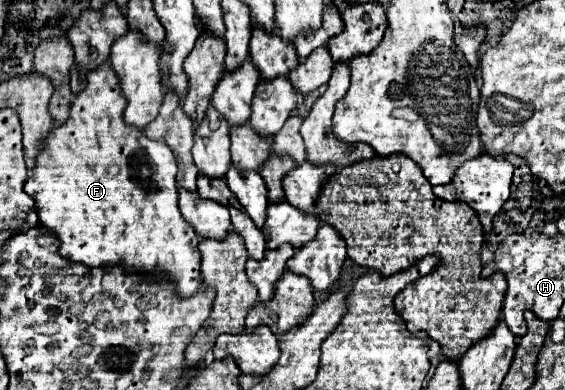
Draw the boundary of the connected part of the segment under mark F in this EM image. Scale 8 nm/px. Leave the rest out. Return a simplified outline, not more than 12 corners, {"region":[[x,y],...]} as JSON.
{"region":[[110,62],[24,192],[60,254],[200,286],[164,142]]}

